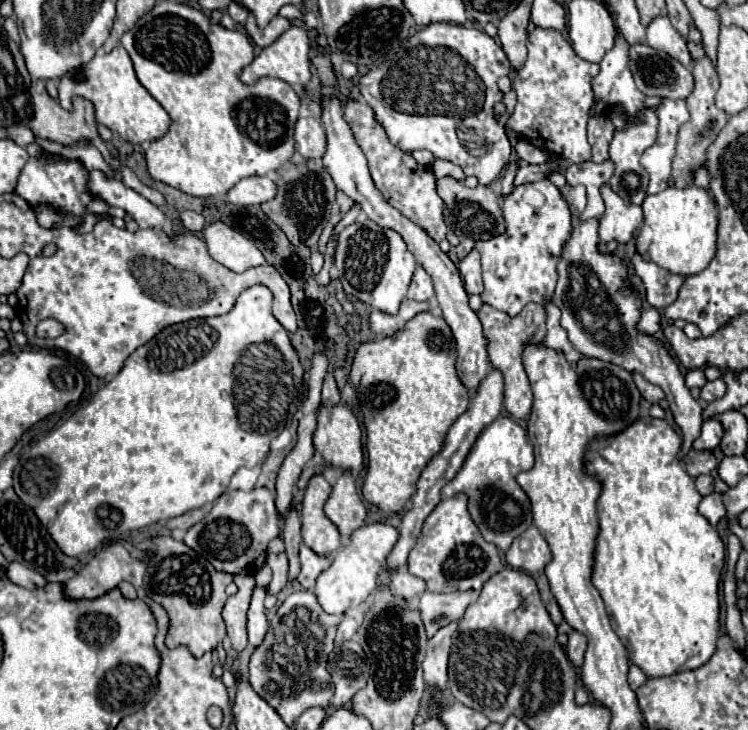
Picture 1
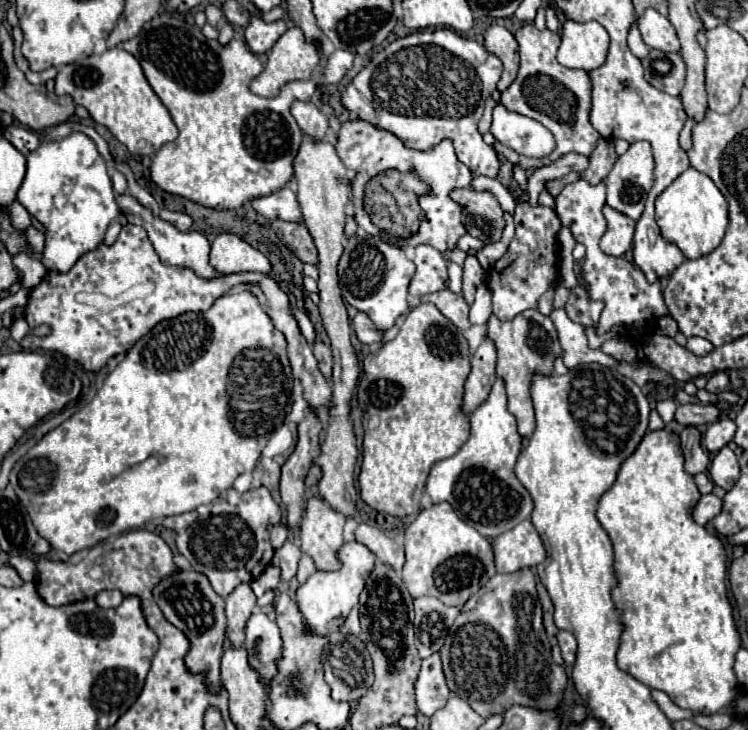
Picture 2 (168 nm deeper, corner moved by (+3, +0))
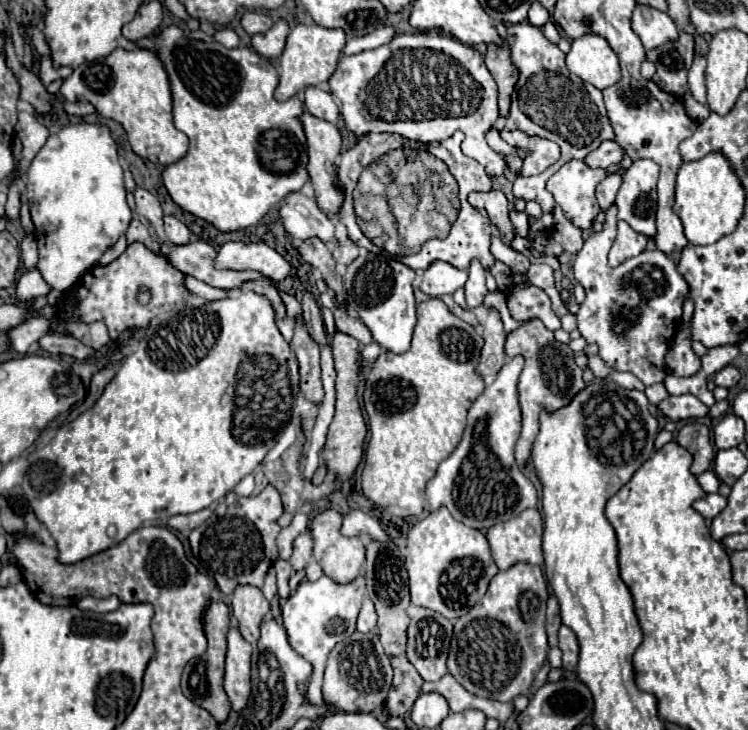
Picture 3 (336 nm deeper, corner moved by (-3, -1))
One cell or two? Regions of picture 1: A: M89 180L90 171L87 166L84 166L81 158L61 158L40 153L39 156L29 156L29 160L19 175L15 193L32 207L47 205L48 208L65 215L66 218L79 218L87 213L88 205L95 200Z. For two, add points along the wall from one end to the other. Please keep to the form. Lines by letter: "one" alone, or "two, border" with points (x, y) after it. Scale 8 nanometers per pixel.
A: one

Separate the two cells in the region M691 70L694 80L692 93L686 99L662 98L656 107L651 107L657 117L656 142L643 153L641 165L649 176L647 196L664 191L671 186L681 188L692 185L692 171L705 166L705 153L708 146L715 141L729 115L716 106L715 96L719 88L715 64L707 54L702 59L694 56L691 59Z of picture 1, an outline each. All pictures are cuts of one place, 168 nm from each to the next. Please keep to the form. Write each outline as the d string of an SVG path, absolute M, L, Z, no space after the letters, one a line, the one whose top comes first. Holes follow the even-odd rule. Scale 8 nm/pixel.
M705 52L702 53L702 59L694 56L691 59L691 70L694 80L693 90L692 93L689 93L688 98L685 99L690 118L678 132L677 149L672 162L673 187L678 188L693 184L693 169L705 166L706 150L718 137L729 118L725 111L716 106L715 96L720 83L717 80L715 64L712 63L711 58L708 58Z
M664 97L651 109L657 117L657 138L641 158L641 165L649 176L647 196L673 186L672 162L677 149L677 136L690 118L685 99Z

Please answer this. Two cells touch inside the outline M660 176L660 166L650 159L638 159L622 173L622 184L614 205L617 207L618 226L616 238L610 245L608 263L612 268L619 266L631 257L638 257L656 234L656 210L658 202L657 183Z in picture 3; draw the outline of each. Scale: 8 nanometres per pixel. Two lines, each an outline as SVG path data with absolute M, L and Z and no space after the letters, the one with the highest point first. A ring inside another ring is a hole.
M638 159L622 173L622 184L614 205L617 207L617 219L627 222L635 232L643 234L649 241L656 234L656 210L658 202L657 183L660 166L650 159Z
M618 220L616 238L608 252L608 263L615 268L631 257L638 257L648 246L650 246L649 239L635 232L624 220Z

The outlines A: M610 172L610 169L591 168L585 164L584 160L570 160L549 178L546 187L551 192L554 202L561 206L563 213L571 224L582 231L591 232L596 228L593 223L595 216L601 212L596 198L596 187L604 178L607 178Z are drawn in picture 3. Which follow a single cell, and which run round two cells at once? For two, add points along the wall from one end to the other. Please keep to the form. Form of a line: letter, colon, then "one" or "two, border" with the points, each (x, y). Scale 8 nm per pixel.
A: one

